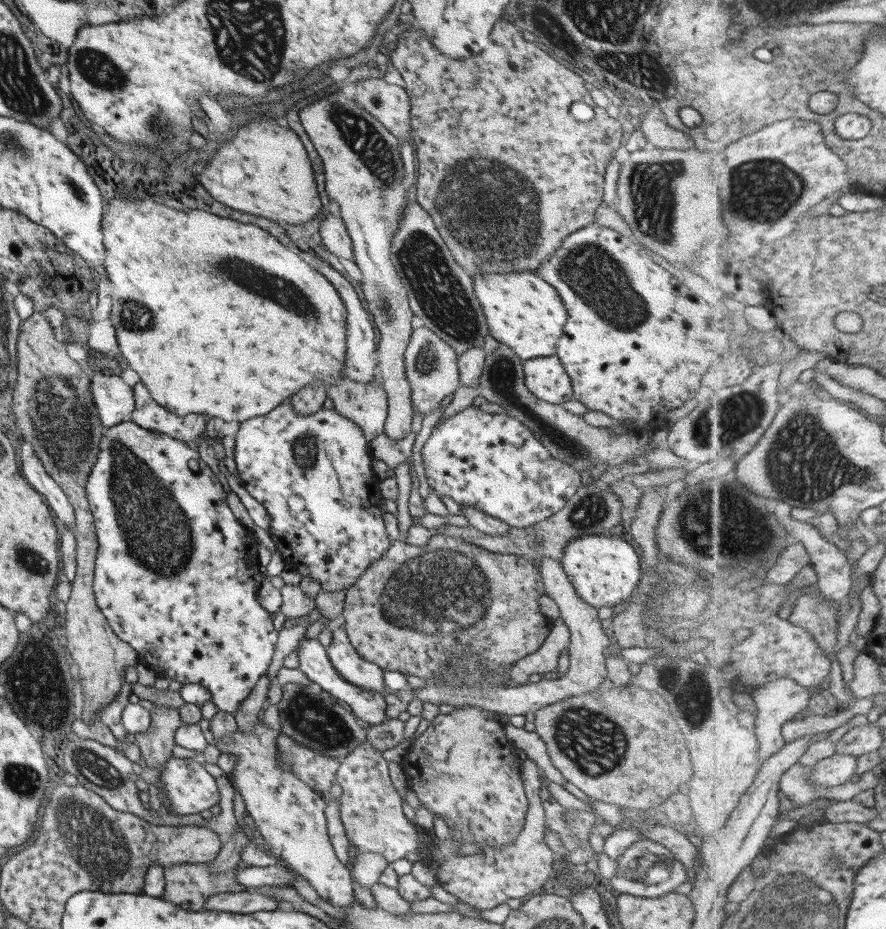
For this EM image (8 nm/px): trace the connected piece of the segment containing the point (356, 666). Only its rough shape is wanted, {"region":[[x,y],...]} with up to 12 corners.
{"region":[[340,623],[327,659],[339,677],[365,691],[384,693],[383,671],[362,660]]}

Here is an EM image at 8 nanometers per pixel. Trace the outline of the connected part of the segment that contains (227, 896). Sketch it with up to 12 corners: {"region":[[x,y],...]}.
{"region":[[251,890],[211,895],[203,911],[273,911],[274,899]]}

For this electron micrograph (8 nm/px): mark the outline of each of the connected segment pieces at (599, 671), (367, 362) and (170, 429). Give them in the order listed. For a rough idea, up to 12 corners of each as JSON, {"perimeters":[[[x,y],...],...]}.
{"perimeters":[[[534,562],[569,629],[565,676],[497,691],[408,688],[415,700],[534,714],[601,688],[611,639],[562,566]],[[320,258],[317,272],[345,307],[344,376],[374,382],[373,328],[353,288]],[[139,382],[127,420],[184,443],[203,436],[204,415],[175,416]]]}

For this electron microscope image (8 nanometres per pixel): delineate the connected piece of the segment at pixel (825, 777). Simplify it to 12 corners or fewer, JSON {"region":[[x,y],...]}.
{"region":[[835,754],[812,766],[816,786],[849,783],[857,757]]}

